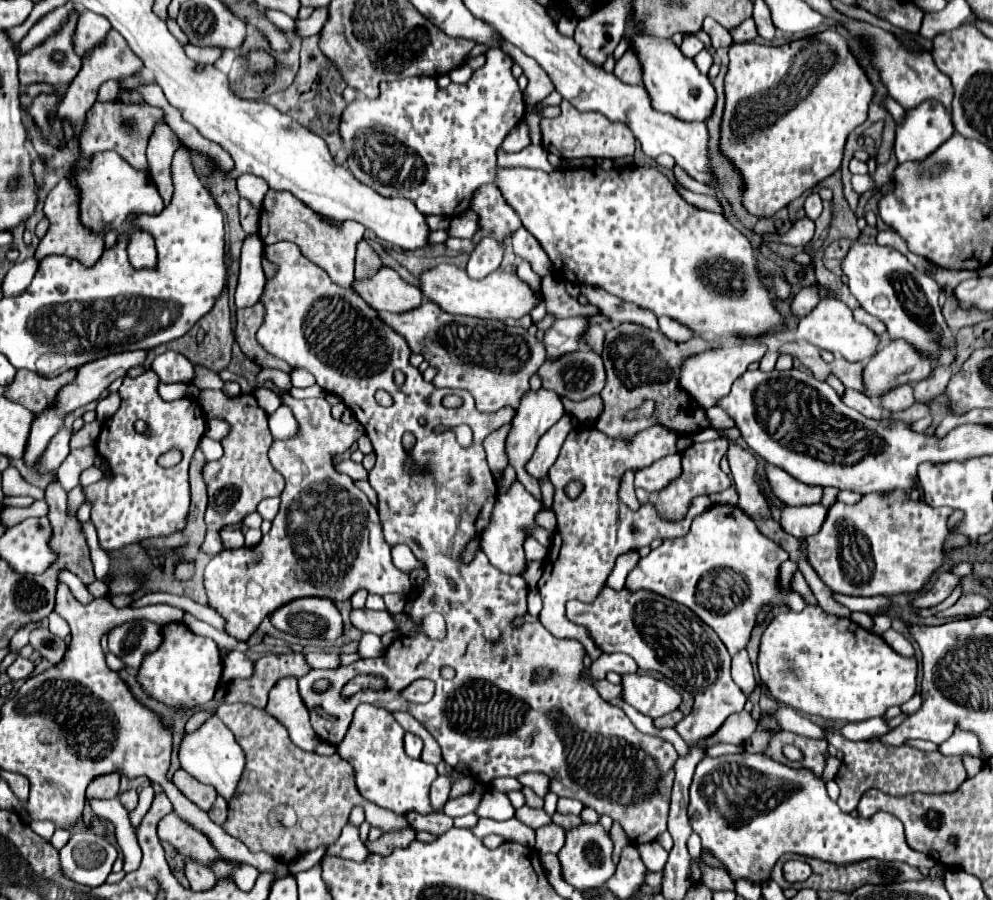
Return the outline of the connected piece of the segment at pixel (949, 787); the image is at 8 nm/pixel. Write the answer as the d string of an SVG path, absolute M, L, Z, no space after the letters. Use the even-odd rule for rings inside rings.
M828 728L828 742L844 752L842 766L836 774L836 782L840 786L838 806L844 812L854 812L862 794L870 788L878 788L890 796L906 796L906 794L946 794L956 792L960 784L966 780L966 768L960 756L944 756L940 752L922 752L912 746L890 746L878 742L878 738L852 742L846 740L833 728Z

